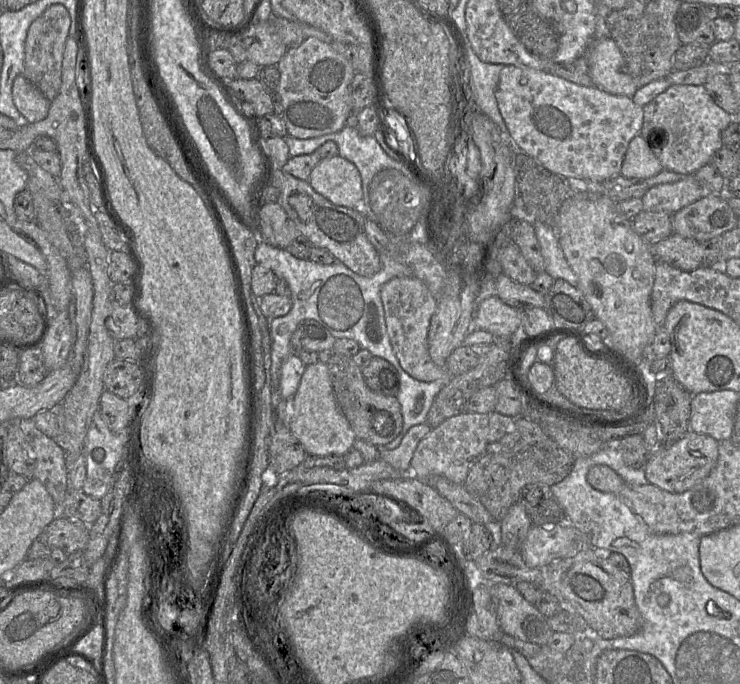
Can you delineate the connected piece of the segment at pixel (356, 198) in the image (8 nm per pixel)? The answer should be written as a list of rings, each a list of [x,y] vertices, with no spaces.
[[[339,155],[321,159],[308,181],[317,193],[337,206],[355,208],[363,199],[358,168]]]

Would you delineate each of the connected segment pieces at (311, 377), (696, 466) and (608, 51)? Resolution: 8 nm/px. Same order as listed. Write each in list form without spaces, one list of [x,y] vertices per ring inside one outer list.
[[[317,361],[306,366],[293,399],[283,401],[286,401],[289,412],[289,428],[298,438],[307,455],[343,456],[353,446],[356,436],[337,403],[327,364]]]
[[[688,431],[680,440],[671,445],[661,443],[650,453],[644,467],[650,484],[671,493],[682,493],[694,487],[714,469],[718,460],[719,442],[706,435]]]
[[[609,36],[593,40],[584,54],[594,86],[614,95],[633,97],[638,85],[625,70],[625,59]]]

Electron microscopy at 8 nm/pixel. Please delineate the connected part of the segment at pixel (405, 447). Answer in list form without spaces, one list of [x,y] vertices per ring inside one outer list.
[[[428,423],[412,426],[401,444],[393,450],[379,450],[380,459],[389,463],[400,472],[409,473],[413,454],[422,438],[432,430]]]

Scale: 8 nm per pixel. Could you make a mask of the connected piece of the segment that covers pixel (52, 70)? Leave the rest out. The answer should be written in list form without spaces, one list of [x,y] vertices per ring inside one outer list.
[[[52,4],[31,23],[27,32],[23,74],[50,101],[58,95],[61,87],[62,61],[70,25],[71,17],[66,7]]]

